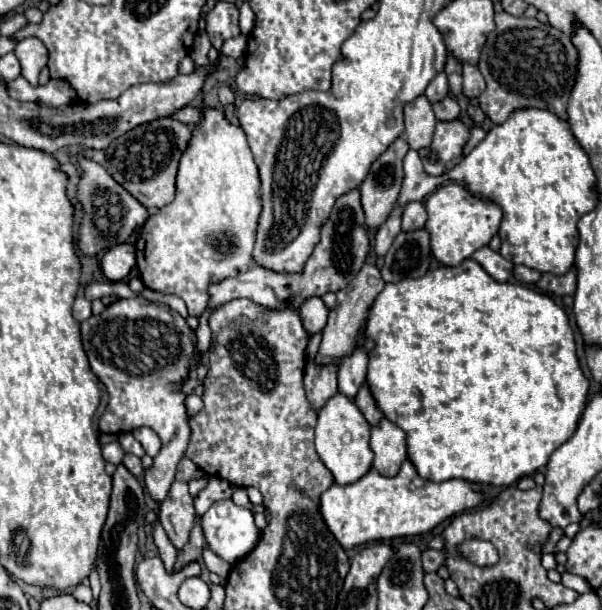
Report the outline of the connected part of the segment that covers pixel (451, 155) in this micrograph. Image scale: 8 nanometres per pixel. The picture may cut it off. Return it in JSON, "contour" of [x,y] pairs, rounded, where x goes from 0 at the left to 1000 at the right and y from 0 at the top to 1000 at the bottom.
{"contour":[[[728,198],[718,238],[711,244],[698,244],[698,261],[708,287],[728,290],[744,284],[767,264],[767,241],[777,231],[777,208],[764,198]]]}

